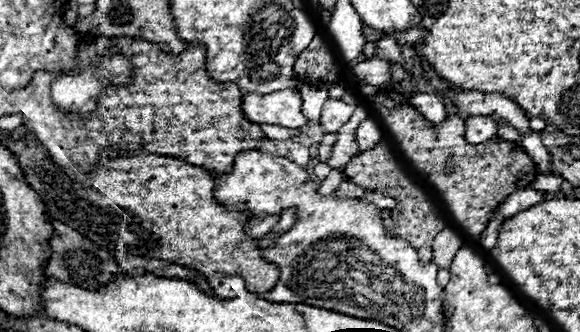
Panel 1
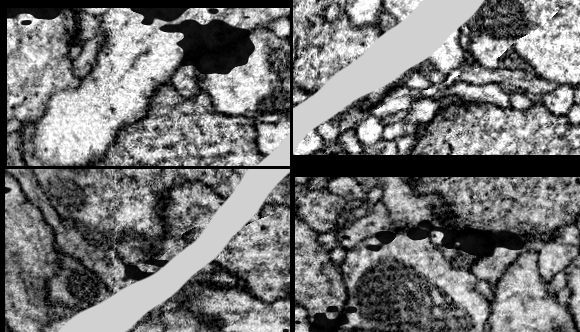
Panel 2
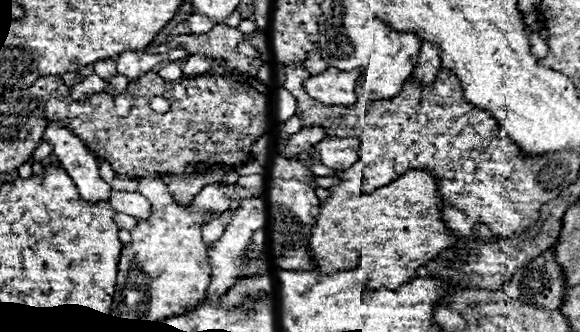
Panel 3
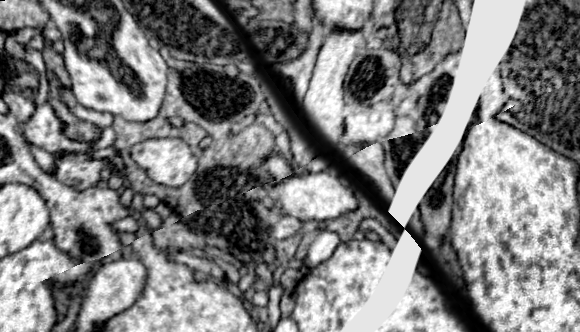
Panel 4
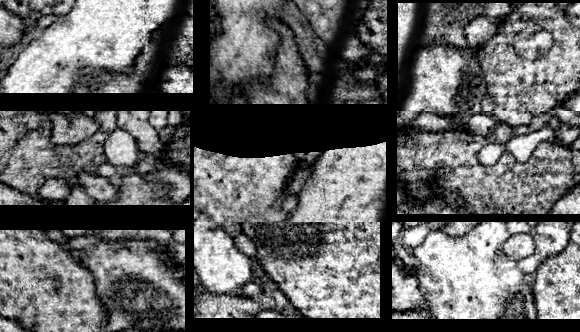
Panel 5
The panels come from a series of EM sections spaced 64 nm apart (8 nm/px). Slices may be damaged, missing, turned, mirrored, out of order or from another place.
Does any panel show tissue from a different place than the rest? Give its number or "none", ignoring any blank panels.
4

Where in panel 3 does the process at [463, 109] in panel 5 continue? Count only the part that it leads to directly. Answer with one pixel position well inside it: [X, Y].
[362, 25]

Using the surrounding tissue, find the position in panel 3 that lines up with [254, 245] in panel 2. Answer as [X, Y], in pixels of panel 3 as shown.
[408, 230]

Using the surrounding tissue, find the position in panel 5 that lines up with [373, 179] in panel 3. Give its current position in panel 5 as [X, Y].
[21, 179]

